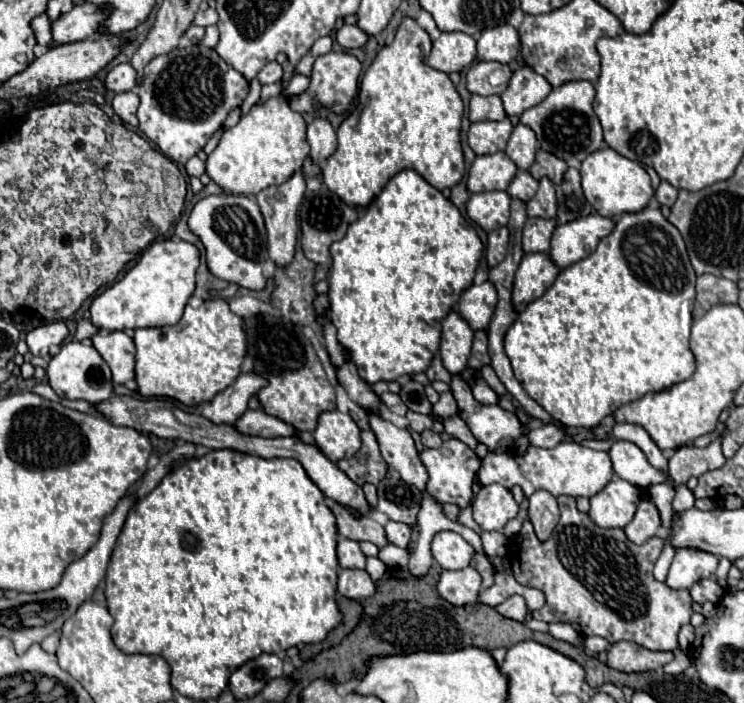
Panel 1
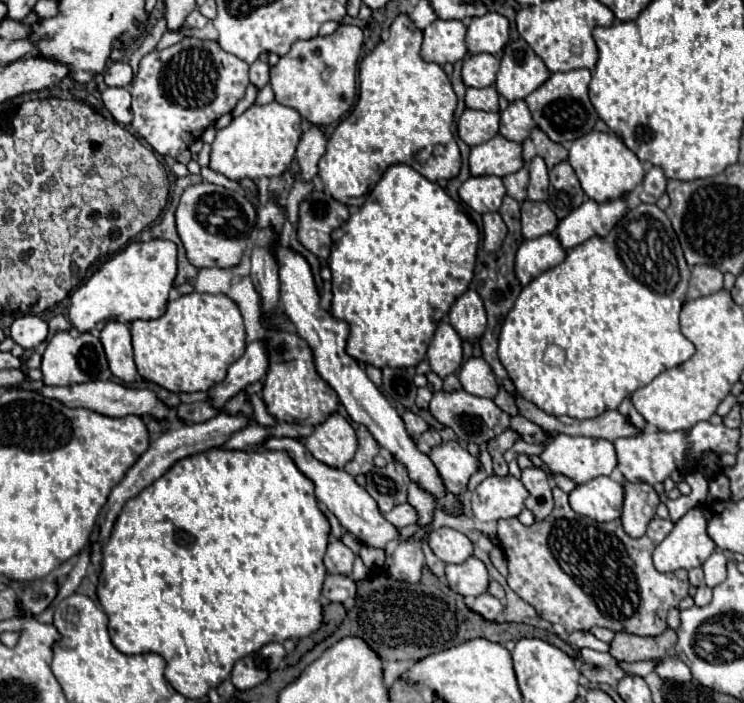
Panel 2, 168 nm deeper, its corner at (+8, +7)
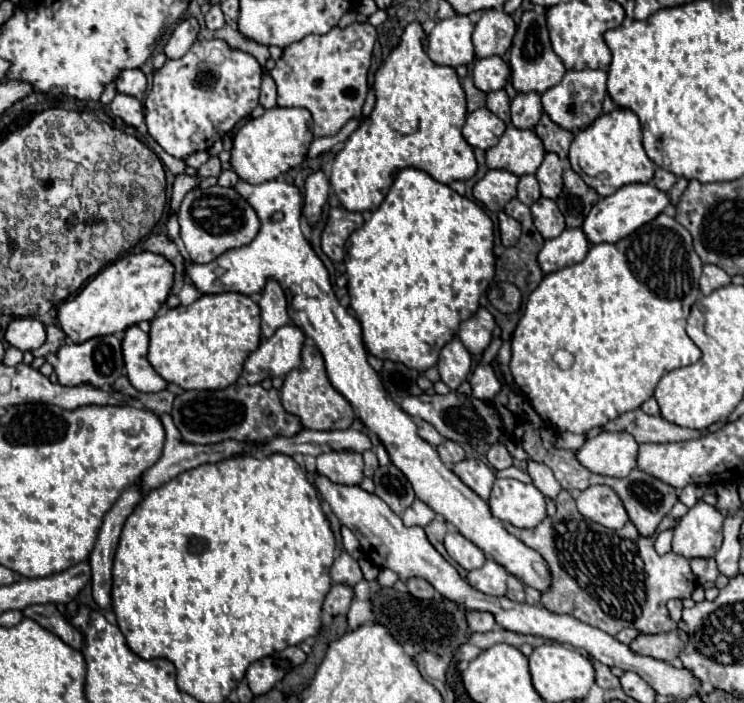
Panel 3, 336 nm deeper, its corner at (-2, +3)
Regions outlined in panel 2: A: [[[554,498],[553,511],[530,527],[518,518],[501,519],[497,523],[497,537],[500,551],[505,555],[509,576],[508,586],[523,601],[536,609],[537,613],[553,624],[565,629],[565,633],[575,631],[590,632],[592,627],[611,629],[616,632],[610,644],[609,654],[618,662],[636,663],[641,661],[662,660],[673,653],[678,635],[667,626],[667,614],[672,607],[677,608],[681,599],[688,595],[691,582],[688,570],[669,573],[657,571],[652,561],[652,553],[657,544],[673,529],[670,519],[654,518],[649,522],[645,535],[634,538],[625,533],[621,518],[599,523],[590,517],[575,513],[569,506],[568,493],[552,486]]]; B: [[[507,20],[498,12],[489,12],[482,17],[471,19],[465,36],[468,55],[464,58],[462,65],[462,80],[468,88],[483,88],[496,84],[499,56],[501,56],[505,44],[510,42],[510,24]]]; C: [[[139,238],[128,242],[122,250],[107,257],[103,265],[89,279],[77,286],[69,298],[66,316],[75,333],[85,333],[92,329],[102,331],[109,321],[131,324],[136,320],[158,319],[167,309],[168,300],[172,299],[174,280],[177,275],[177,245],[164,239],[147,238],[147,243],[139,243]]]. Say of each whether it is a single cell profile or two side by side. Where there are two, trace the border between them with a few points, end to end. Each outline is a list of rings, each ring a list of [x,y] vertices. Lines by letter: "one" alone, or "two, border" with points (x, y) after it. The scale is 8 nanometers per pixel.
A: two, border (668, 628), (654, 636), (633, 634), (624, 630), (616, 632)
B: two, border (468, 54), (489, 52), (498, 56)
C: one

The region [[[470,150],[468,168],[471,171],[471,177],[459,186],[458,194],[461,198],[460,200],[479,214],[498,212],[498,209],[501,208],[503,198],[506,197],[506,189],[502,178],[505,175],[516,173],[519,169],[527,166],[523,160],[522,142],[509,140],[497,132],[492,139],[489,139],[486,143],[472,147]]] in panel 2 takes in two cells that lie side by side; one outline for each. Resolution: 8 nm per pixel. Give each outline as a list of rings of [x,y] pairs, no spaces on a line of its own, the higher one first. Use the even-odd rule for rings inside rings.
[[[497,132],[492,139],[472,147],[469,154],[471,176],[495,175],[505,177],[526,167],[522,142],[507,139]]]
[[[495,175],[471,176],[459,186],[462,202],[479,214],[498,212],[506,189],[502,177]]]

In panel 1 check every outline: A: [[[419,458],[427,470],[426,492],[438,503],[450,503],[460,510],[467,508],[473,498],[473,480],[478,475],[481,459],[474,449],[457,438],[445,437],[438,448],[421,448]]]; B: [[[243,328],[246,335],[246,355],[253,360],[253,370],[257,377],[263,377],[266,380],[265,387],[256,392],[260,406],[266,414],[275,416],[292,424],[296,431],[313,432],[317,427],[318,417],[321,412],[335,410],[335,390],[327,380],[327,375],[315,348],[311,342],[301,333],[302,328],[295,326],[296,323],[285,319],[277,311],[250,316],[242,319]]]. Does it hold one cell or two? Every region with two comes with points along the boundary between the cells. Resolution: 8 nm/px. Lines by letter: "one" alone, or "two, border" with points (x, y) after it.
A: one
B: one

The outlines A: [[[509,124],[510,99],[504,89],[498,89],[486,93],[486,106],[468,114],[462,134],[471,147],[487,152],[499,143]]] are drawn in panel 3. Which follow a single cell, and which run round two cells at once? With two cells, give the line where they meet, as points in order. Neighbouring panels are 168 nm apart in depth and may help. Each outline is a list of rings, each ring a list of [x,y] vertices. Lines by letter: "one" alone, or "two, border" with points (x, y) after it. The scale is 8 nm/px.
A: two, border (486, 105), (496, 115), (506, 125)

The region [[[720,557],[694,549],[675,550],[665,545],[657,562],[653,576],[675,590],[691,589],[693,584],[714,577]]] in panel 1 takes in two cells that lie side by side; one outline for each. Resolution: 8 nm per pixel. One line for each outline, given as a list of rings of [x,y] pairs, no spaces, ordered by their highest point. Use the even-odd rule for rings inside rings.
[[[665,545],[663,548],[657,562],[655,562],[653,570],[653,576],[657,581],[664,582],[664,580],[666,580],[671,561],[673,561],[675,556],[675,551],[671,545]]]
[[[676,550],[664,583],[675,590],[691,589],[696,582],[714,577],[719,559],[702,550]]]

